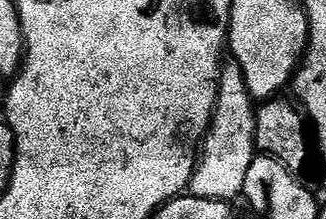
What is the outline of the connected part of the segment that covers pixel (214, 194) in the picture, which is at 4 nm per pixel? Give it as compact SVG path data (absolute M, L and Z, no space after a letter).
M236 64L223 65L222 79L218 82L218 107L214 109L214 120L200 147L198 165L190 178L189 193L197 198L223 200L234 200L242 194L248 168L252 168L252 160L256 156L254 137L257 123L256 106L246 87L242 70Z

